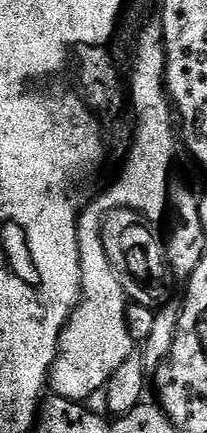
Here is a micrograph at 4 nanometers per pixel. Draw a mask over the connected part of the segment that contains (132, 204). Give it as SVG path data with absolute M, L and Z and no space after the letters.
M158 21L151 22L147 27L144 28L143 31L139 34L139 39L135 42L135 55L131 58L131 74L129 70L129 106L133 111L135 110L135 143L131 146L131 151L127 154L127 163L123 166L123 171L119 174L119 179L116 180L115 183L112 184L111 187L108 188L107 191L104 192L103 195L100 196L99 199L96 197L94 201L90 203L80 213L79 215L79 302L75 305L75 311L71 313L70 318L67 319L66 326L63 327L61 333L59 333L59 347L54 354L54 361L50 366L49 373L49 386L52 390L54 397L56 398L71 398L74 402L83 402L87 400L87 397L90 394L95 394L104 389L106 387L107 381L111 379L113 376L113 372L121 366L124 359L127 358L127 355L130 354L133 348L133 343L127 331L126 326L126 310L129 307L129 299L126 294L123 293L123 285L119 283L117 280L117 276L113 272L113 268L109 264L109 260L107 259L107 250L103 247L103 223L105 221L105 216L117 211L117 210L129 210L132 212L138 212L140 215L148 214L151 218L159 218L162 219L165 214L165 209L167 206L167 184L171 181L173 177L173 171L171 171L171 153L175 150L175 138L171 132L171 118L173 122L173 106L169 101L169 95L167 92L167 88L165 85L165 75L167 73L167 53L165 52L165 48L163 47L163 27L160 25Z

